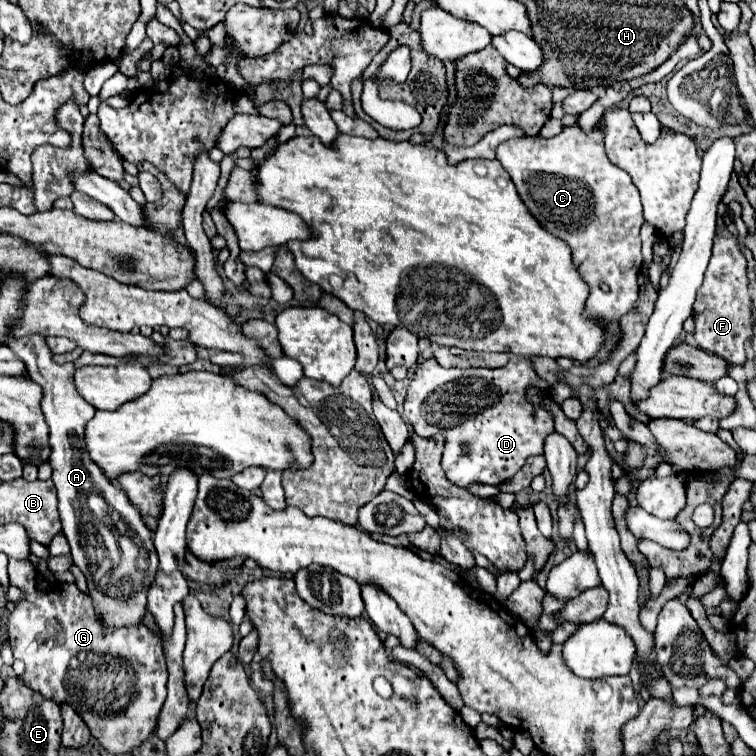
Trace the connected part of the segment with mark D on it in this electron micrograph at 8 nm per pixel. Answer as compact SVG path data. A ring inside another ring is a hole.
M510 356L508 364L496 370L444 368L428 358L412 374L402 414L418 436L446 436L442 470L454 486L468 488L474 482L500 486L524 466L528 456L542 454L546 436L554 432L554 416L526 398L532 382L538 382L542 398L550 396L552 386L536 374L532 360L524 356ZM460 444L468 444L470 452L460 452Z

